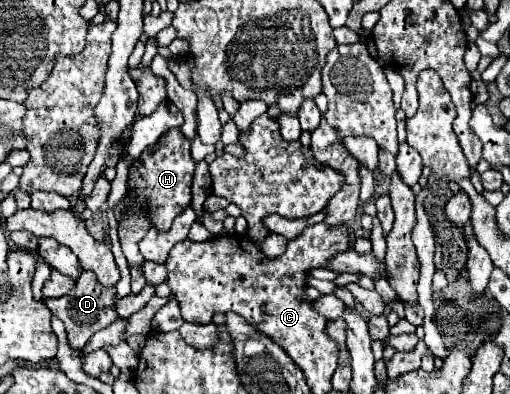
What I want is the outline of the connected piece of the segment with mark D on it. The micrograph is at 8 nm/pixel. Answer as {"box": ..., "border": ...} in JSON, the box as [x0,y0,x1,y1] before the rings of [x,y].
{"box":[43,271,117,351],"border":[[[81,271],[81,275],[77,277],[77,285],[67,295],[63,295],[59,299],[43,299],[43,303],[47,305],[47,309],[53,315],[57,315],[65,323],[69,347],[79,351],[79,349],[83,349],[83,345],[87,343],[87,339],[95,331],[111,325],[117,319],[117,313],[113,311],[113,297],[115,297],[115,293],[117,293],[115,289],[101,287],[97,283],[93,271]]]}

